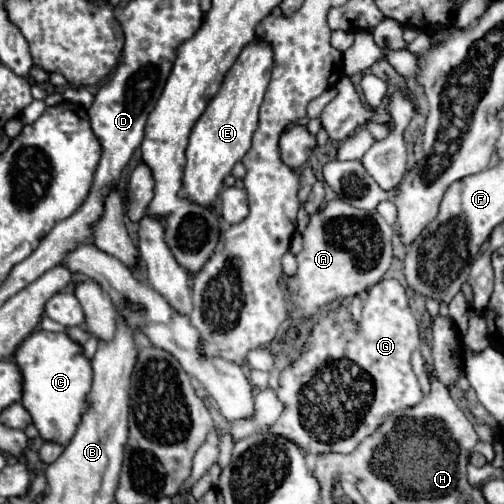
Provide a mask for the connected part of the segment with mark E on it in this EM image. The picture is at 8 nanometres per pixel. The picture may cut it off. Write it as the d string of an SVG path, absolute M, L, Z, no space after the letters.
M252 42L240 52L238 60L228 70L218 94L208 102L204 114L192 128L186 148L186 168L182 176L180 198L208 208L214 206L224 178L252 146L252 136L258 128L258 110L270 82L270 70L272 48L268 44Z

